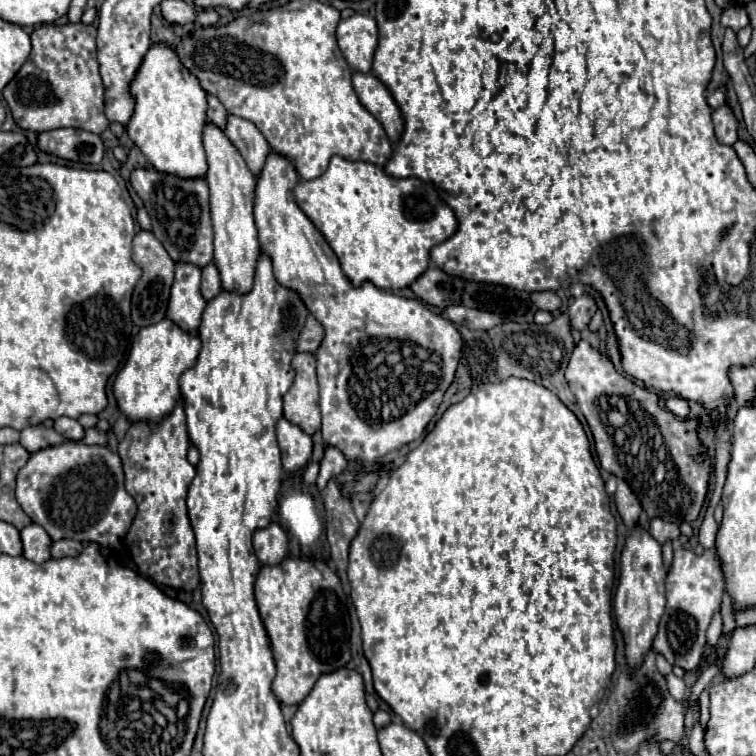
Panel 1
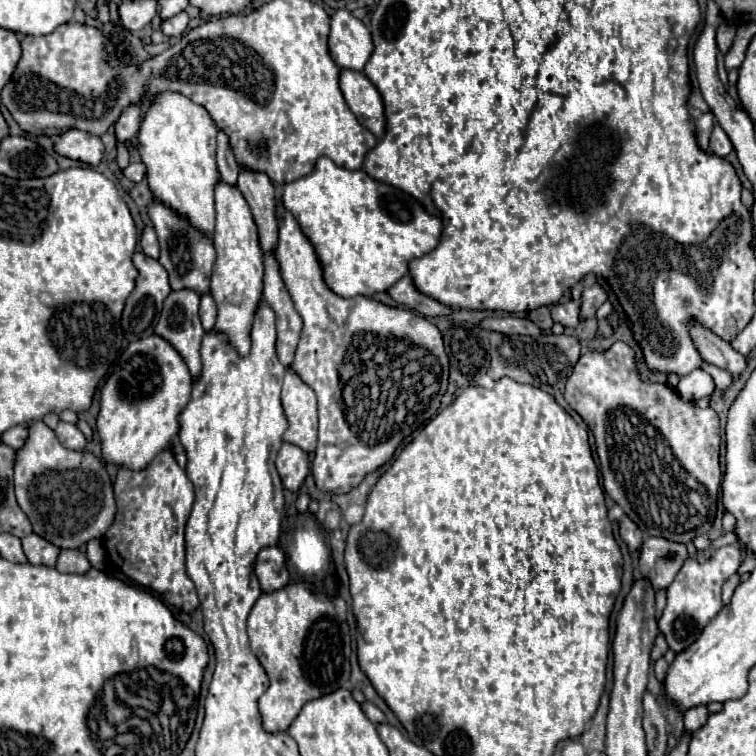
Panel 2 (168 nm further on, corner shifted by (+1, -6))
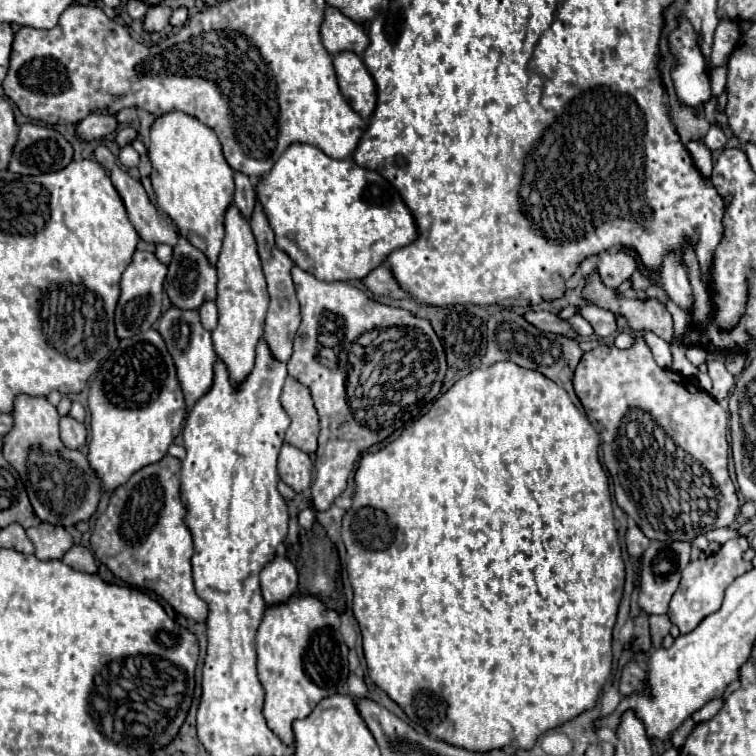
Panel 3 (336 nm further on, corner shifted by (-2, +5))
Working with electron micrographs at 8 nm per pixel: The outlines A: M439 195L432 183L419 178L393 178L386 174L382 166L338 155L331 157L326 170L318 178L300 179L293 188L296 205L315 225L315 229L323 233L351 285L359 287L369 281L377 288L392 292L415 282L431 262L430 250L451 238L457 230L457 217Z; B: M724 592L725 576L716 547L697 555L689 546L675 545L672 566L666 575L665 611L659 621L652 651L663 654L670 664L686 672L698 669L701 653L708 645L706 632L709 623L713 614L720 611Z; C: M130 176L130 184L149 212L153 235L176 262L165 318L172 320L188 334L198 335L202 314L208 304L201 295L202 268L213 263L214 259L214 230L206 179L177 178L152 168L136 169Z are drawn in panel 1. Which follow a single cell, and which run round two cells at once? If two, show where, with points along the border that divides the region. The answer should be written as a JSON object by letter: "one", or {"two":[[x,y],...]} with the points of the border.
{"A":"one","B":"one","C":{"two":[[176,263],[183,261],[197,265],[201,269]]}}

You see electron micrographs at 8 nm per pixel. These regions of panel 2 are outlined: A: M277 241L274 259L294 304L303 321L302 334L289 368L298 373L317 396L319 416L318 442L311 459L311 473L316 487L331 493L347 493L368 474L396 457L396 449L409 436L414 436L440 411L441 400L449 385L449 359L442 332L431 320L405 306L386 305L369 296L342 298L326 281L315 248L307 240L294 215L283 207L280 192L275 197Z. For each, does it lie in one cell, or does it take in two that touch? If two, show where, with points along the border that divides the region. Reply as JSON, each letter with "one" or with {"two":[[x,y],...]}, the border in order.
{"A":"one"}

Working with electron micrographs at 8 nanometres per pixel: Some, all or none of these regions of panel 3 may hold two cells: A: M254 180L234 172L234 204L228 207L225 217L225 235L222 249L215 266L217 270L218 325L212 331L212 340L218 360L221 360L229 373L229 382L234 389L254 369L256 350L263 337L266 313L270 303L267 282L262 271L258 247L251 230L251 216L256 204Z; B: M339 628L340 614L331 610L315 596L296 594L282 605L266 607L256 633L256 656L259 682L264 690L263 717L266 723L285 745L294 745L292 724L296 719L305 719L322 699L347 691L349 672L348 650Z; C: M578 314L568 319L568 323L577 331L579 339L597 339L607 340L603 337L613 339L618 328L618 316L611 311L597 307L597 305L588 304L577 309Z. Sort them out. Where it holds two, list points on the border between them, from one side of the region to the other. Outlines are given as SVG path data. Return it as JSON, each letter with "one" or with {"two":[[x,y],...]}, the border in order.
{"A":{"two":[[234,203],[234,206],[249,222]]},"B":"one","C":{"two":[[578,314],[590,324],[595,336]]}}

